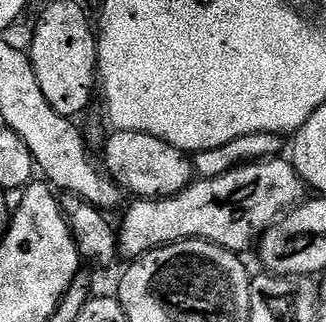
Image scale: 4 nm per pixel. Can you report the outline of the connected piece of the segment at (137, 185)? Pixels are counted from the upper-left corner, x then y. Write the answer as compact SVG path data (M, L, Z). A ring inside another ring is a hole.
M119 129L110 134L105 141L103 169L109 180L126 194L134 193L132 196L137 199L170 197L193 184L193 162L182 149L146 133Z

